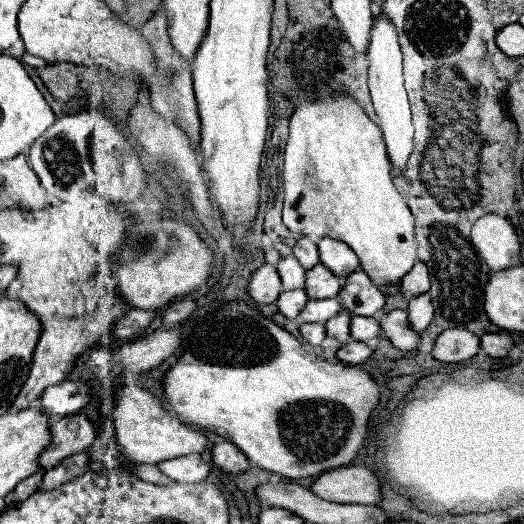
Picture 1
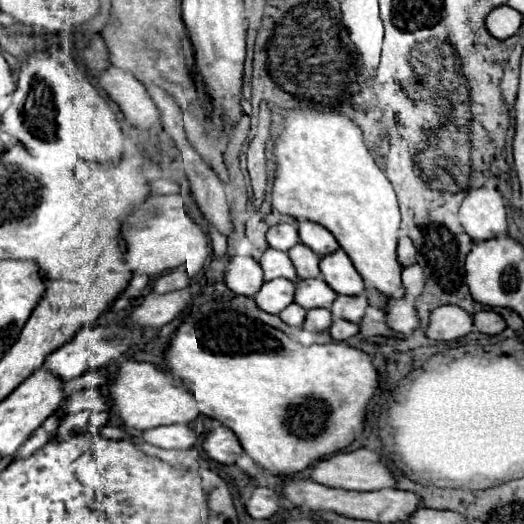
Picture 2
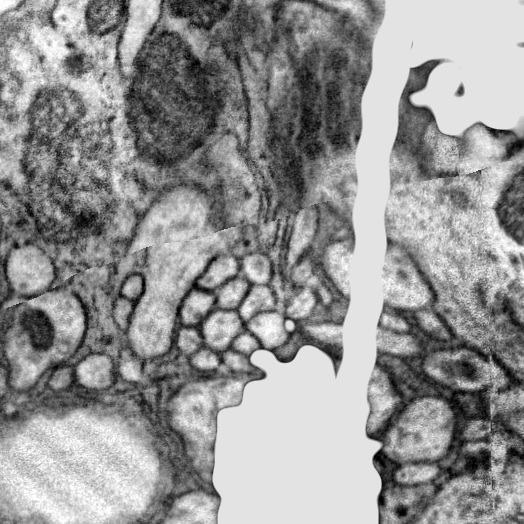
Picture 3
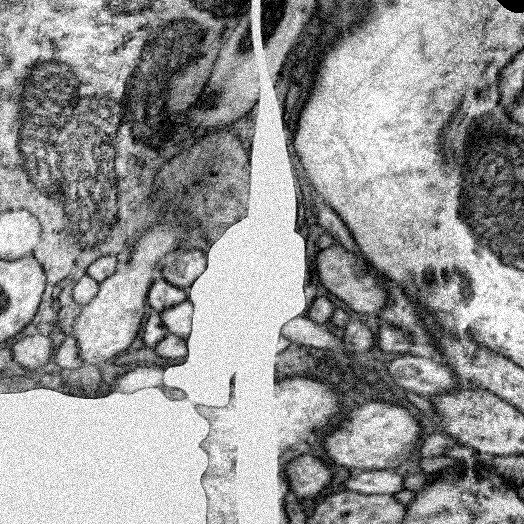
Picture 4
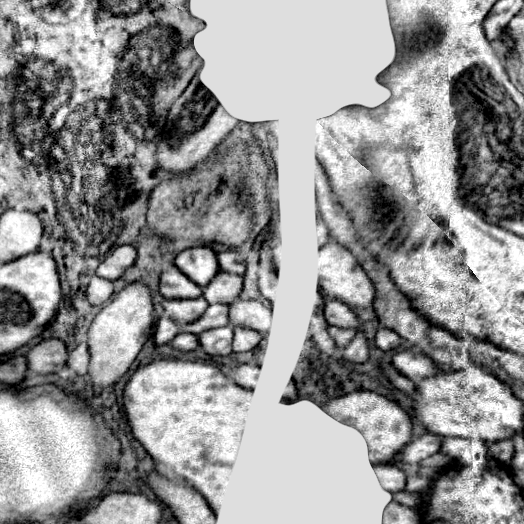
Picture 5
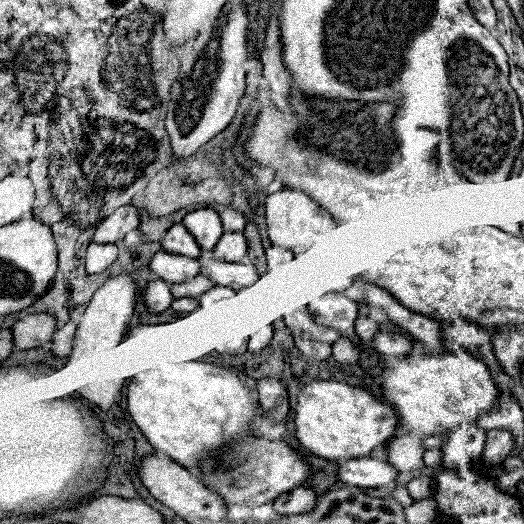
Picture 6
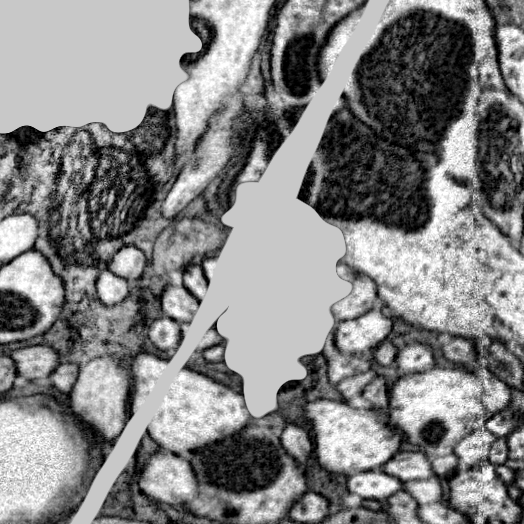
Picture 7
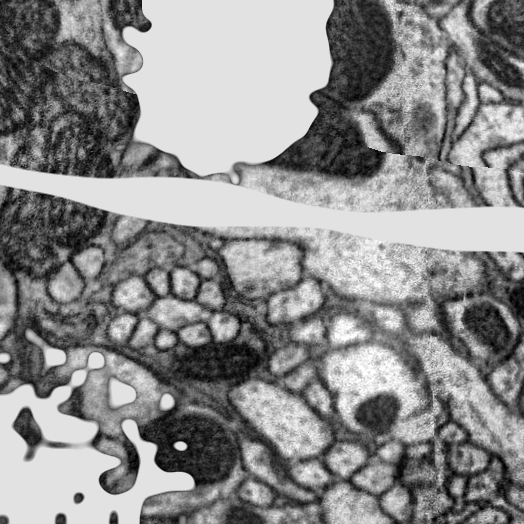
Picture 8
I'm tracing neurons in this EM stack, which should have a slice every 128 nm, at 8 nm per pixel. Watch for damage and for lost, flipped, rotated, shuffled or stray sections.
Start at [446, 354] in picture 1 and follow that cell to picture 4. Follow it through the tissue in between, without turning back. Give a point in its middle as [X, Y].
[33, 351]

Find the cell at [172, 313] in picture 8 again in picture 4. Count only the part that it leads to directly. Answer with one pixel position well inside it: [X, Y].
[304, 331]

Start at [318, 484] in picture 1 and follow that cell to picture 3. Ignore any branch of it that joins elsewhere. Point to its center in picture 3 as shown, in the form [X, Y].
[198, 514]

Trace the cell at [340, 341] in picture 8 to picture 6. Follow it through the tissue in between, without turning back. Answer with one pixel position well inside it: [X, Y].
[390, 344]

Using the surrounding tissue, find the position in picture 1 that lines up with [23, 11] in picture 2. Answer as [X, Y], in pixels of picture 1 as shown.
[49, 38]

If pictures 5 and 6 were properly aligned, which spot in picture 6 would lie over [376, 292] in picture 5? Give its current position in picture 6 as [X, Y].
[361, 282]

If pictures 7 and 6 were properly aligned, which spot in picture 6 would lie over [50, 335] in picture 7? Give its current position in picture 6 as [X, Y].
[36, 300]

